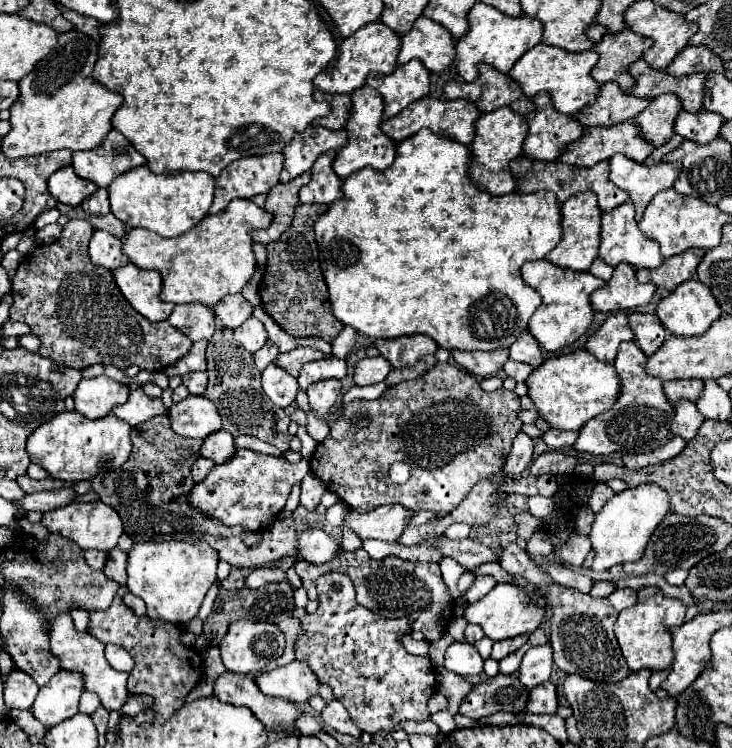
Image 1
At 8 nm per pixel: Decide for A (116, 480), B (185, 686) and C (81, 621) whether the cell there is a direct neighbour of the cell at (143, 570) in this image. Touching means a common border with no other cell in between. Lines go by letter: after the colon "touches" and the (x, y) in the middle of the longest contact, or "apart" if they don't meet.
A: touches (169, 540)
B: touches (164, 620)
C: apart

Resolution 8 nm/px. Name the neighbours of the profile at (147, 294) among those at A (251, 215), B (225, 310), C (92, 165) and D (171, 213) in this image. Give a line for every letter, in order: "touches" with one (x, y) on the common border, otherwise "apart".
A: touches (161, 281)
B: apart
C: apart
D: apart

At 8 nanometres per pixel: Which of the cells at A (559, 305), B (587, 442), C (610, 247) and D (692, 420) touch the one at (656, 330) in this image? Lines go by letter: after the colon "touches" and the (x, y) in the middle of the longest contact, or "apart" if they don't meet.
A: apart
B: touches (640, 348)
C: apart
D: apart

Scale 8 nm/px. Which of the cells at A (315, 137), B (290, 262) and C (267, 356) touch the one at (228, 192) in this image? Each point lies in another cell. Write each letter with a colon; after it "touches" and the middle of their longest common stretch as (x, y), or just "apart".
A: touches (282, 166)
B: apart
C: apart

